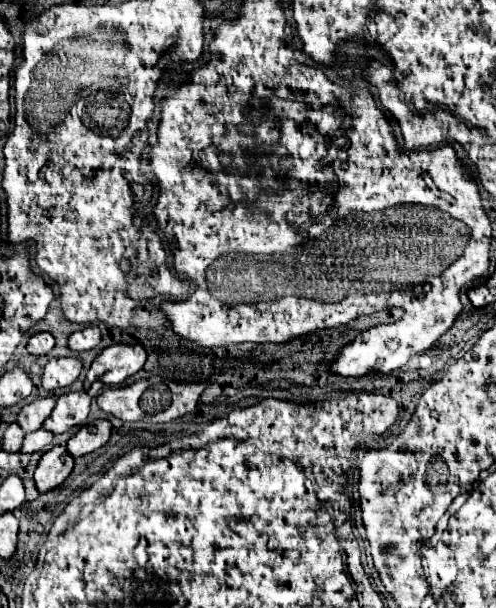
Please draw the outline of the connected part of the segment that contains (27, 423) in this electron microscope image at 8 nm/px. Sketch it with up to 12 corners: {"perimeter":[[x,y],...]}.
{"perimeter":[[57,397],[25,405],[17,423],[31,433],[51,415]]}

